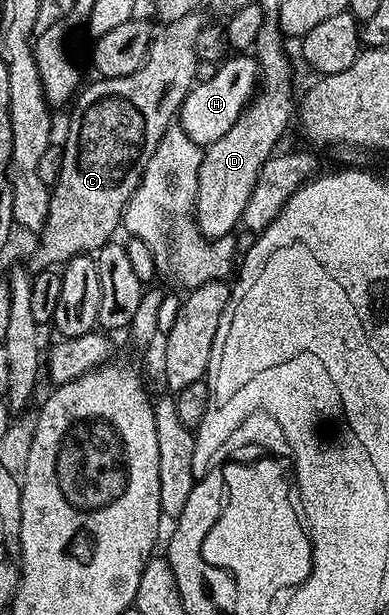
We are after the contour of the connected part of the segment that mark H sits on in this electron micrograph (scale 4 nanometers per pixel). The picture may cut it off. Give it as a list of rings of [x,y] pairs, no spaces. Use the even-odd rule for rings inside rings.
[[[237,52],[226,57],[214,69],[210,78],[200,79],[189,90],[189,95],[183,100],[179,111],[179,125],[195,144],[207,147],[215,144],[219,136],[223,136],[239,120],[239,116],[249,105],[259,86],[259,71],[257,59],[252,53]]]

